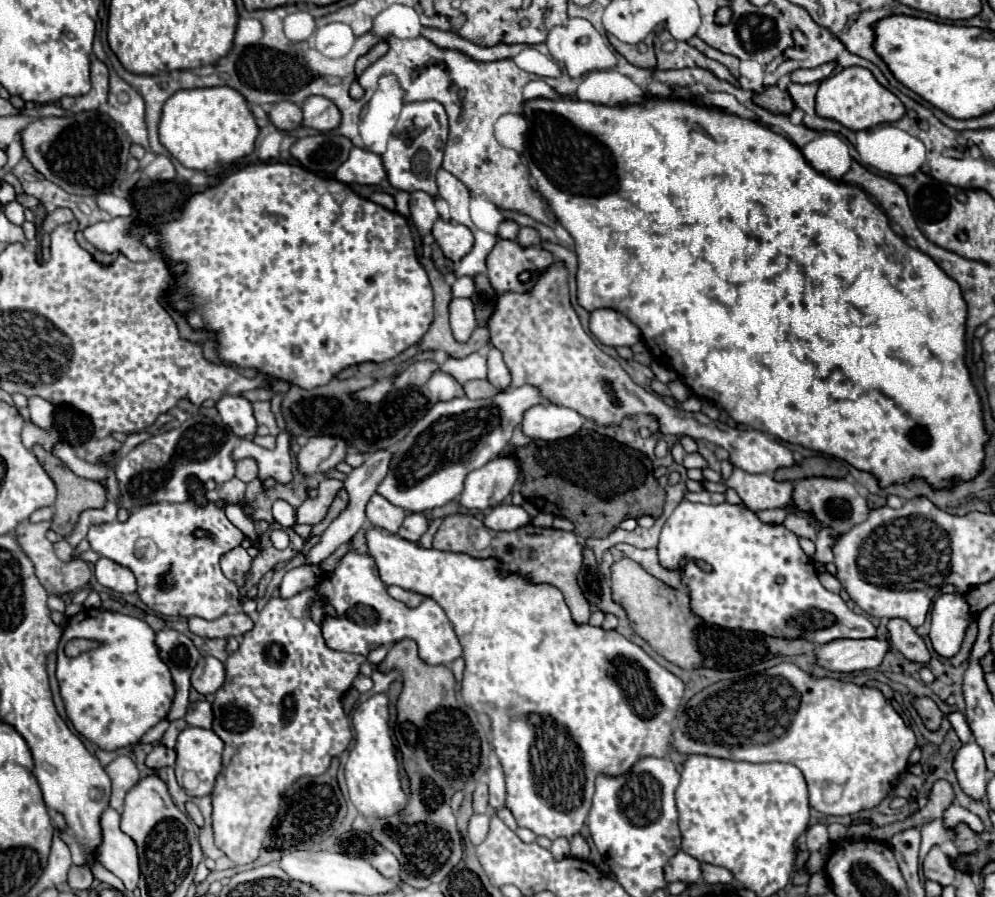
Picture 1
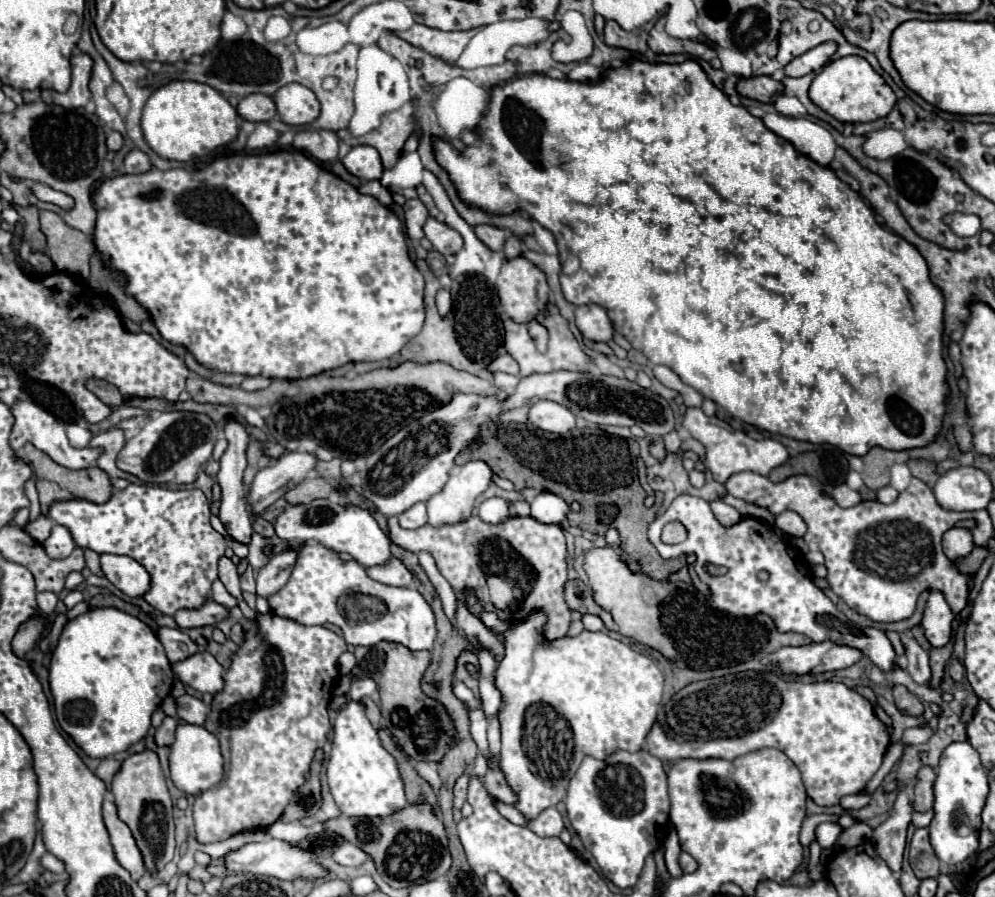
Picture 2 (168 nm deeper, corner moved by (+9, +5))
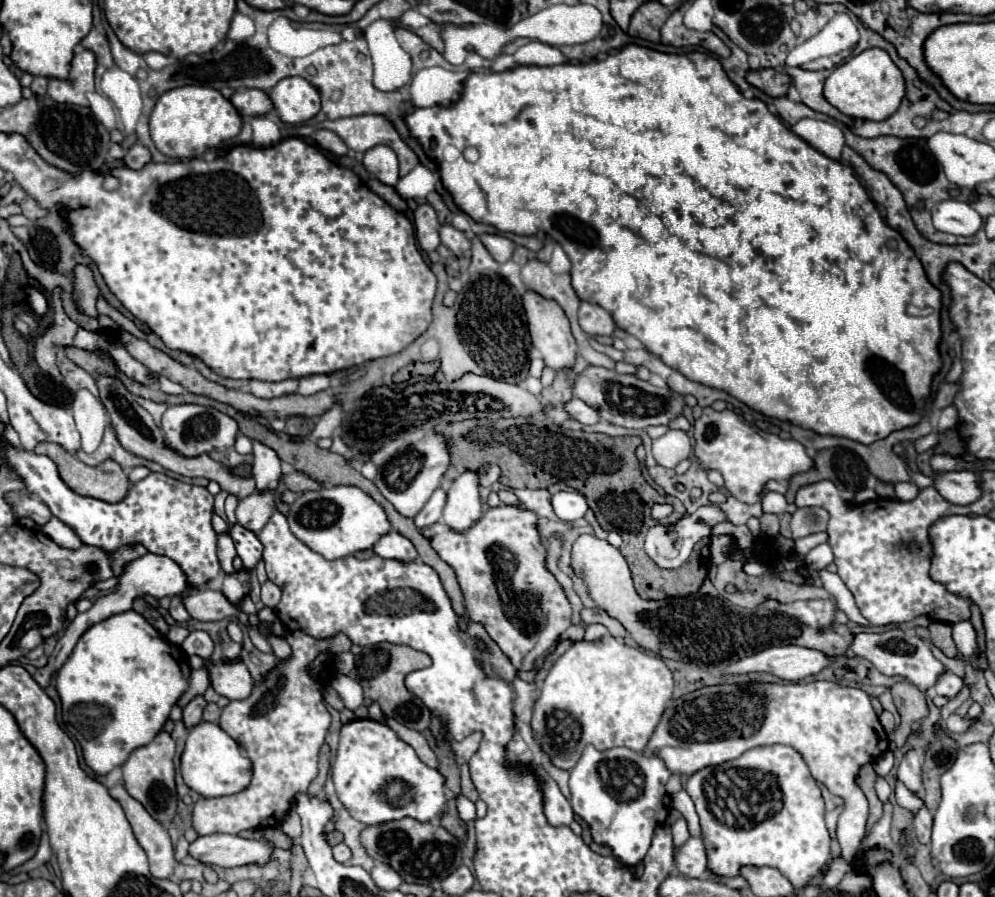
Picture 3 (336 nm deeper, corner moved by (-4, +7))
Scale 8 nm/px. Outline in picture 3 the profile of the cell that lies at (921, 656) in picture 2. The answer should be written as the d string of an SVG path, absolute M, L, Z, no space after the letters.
M945 671L943 675L939 675L939 683L935 683L937 695L945 695L949 699L953 699L961 691L961 687L963 687L963 679L951 671Z

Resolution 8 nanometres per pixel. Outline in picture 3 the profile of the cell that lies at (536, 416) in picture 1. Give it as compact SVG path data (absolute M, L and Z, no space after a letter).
M571 399L571 401L567 401L567 403L565 403L565 413L567 413L571 419L575 419L575 421L579 421L579 423L585 423L585 425L593 425L593 423L599 421L597 409L591 407L591 405L587 405L587 403L583 403L581 399Z

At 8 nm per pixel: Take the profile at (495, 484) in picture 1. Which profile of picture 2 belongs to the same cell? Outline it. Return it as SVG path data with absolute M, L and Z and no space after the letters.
M468 461L456 467L446 485L428 499L428 523L454 525L470 517L476 497L490 485L492 471L484 461Z

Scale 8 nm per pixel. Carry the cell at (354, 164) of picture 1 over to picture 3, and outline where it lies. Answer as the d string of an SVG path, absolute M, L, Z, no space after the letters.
M373 147L371 151L365 151L363 165L369 173L373 173L381 183L385 185L395 185L399 179L397 173L397 155L391 151L391 147Z

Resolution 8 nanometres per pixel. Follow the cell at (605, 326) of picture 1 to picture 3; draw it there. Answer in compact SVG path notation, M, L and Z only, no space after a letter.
M583 301L579 307L579 325L589 335L613 335L615 331L615 321L611 313L587 301Z

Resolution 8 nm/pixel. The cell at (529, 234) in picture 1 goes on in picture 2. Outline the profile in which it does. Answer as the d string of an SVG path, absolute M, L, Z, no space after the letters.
M510 235L510 237L506 239L506 243L504 243L504 257L506 257L506 259L514 259L514 257L518 257L520 253L522 253L522 241L520 241L518 237Z

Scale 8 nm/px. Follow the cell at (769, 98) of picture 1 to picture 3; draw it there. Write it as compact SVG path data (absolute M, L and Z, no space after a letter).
M757 69L747 73L747 83L761 89L763 93L771 97L783 97L787 95L787 89L791 85L791 77L777 69Z

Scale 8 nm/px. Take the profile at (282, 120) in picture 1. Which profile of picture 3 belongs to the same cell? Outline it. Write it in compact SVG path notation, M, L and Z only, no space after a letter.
M243 89L243 91L235 91L235 95L231 97L231 103L235 105L235 109L247 117L247 115L267 115L273 111L273 103L269 99L269 95L265 91L259 89Z

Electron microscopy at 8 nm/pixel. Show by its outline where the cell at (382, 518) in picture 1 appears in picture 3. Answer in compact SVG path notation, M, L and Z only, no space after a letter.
M491 507L483 517L467 531L459 533L447 527L445 523L435 523L431 527L419 529L423 537L431 541L431 547L437 555L453 567L457 581L461 585L467 615L471 621L485 627L489 637L499 645L499 649L509 657L515 669L533 669L533 663L543 657L561 637L561 633L571 625L571 603L555 579L555 575L545 567L547 551L539 543L539 515L535 511L517 509L517 507Z

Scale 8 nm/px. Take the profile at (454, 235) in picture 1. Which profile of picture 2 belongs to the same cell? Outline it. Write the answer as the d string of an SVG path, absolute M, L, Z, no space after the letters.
M428 219L424 225L426 239L432 243L436 251L440 251L444 257L456 255L458 249L462 249L462 237L454 229L450 229L446 223L440 223L436 219Z

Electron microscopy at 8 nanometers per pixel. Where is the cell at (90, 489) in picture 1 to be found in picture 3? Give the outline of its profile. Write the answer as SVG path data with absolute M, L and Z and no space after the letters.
M39 443L35 447L35 453L37 455L47 455L49 459L55 461L55 465L59 467L59 477L67 483L67 487L71 487L75 493L79 495L85 495L85 497L95 497L95 499L101 499L101 501L107 501L107 503L117 503L121 501L127 491L129 491L129 479L127 475L123 473L123 469L119 467L119 463L115 461L105 461L101 463L99 467L89 467L85 465L83 461L79 461L75 455L67 453L61 445L57 443Z

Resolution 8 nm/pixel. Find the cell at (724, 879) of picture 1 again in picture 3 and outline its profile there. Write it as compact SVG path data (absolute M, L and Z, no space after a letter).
M689 837L683 847L675 851L675 867L683 877L703 879L707 869L707 855L701 839Z

